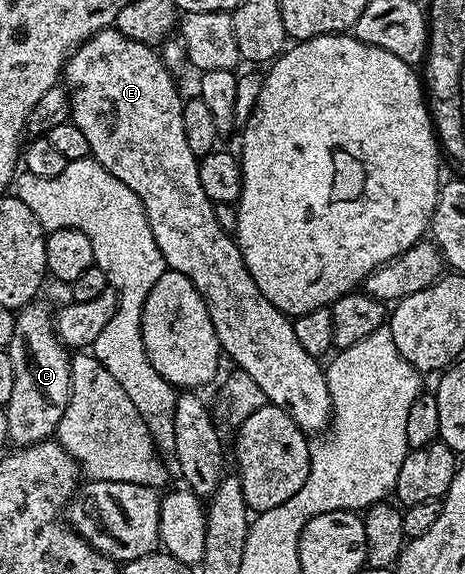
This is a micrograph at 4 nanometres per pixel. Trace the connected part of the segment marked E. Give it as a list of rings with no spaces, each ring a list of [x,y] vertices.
[[[108,28],[97,32],[88,42],[83,43],[79,49],[73,51],[71,57],[67,59],[67,65],[63,67],[61,78],[65,83],[65,89],[71,100],[70,121],[74,122],[77,128],[81,128],[81,133],[85,135],[85,140],[89,140],[90,157],[94,158],[96,162],[100,162],[109,172],[113,172],[113,176],[117,176],[117,180],[121,180],[121,184],[125,184],[125,188],[129,188],[139,197],[141,204],[145,208],[145,216],[149,220],[149,228],[153,228],[153,240],[157,240],[157,248],[161,248],[161,256],[165,260],[167,269],[181,272],[181,276],[185,276],[191,281],[193,288],[197,288],[197,292],[205,300],[205,308],[209,312],[209,320],[213,320],[213,328],[217,332],[220,351],[226,357],[228,354],[235,361],[234,365],[242,370],[244,374],[253,376],[254,382],[257,383],[257,388],[261,388],[261,392],[265,392],[268,403],[281,408],[281,412],[285,412],[285,416],[289,416],[289,420],[293,420],[293,424],[297,424],[311,436],[326,431],[331,420],[332,401],[329,396],[327,375],[324,367],[321,365],[320,359],[309,356],[309,352],[305,352],[305,348],[301,348],[301,344],[297,340],[294,321],[288,315],[280,312],[272,302],[265,300],[261,288],[257,288],[257,284],[241,256],[238,241],[230,233],[223,231],[220,224],[217,224],[213,203],[205,194],[204,189],[201,188],[201,181],[198,175],[199,159],[195,157],[195,153],[191,151],[188,142],[185,141],[185,127],[183,127],[181,121],[184,99],[182,97],[179,98],[179,90],[175,87],[174,80],[171,79],[174,78],[172,71],[168,70],[167,66],[164,65],[160,51],[154,46],[146,46],[137,40],[129,40],[129,36],[121,36],[121,32],[117,29]]]

